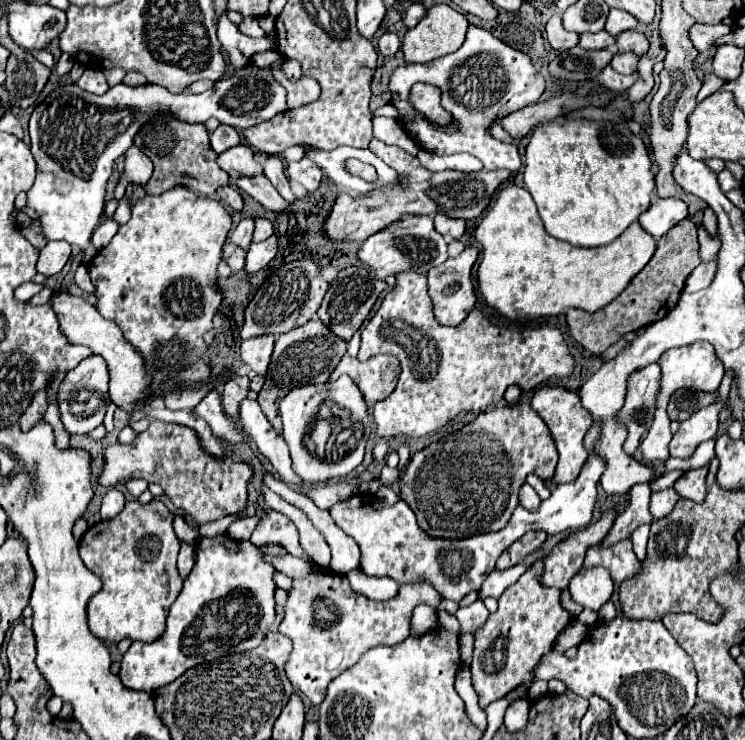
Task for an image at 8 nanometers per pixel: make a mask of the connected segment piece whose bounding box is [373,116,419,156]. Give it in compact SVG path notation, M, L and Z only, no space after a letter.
M375 116L373 118L373 136L377 140L381 140L383 144L399 144L411 156L417 156L417 152L419 152L417 142L411 140L411 136L407 136L405 126L399 118Z

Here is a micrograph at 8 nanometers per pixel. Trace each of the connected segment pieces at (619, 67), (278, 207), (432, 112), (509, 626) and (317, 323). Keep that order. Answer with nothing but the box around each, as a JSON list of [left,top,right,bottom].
[[611,52,637,74],[235,174,289,212],[409,82,451,126],[471,558,573,708],[259,316,347,432]]

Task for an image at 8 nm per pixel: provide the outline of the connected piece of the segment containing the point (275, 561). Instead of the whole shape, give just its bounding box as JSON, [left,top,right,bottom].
[263,554,312,580]

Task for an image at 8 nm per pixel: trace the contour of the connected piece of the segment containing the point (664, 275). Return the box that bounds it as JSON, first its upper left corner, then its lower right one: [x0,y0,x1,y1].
[567,218,699,354]

